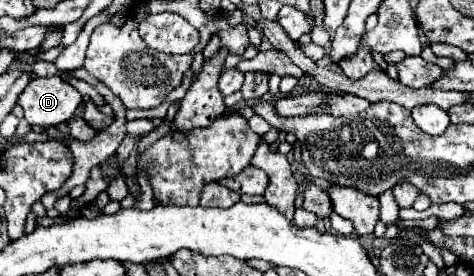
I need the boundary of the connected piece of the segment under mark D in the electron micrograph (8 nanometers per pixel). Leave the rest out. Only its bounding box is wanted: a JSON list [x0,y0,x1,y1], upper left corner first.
[19,76,81,128]

